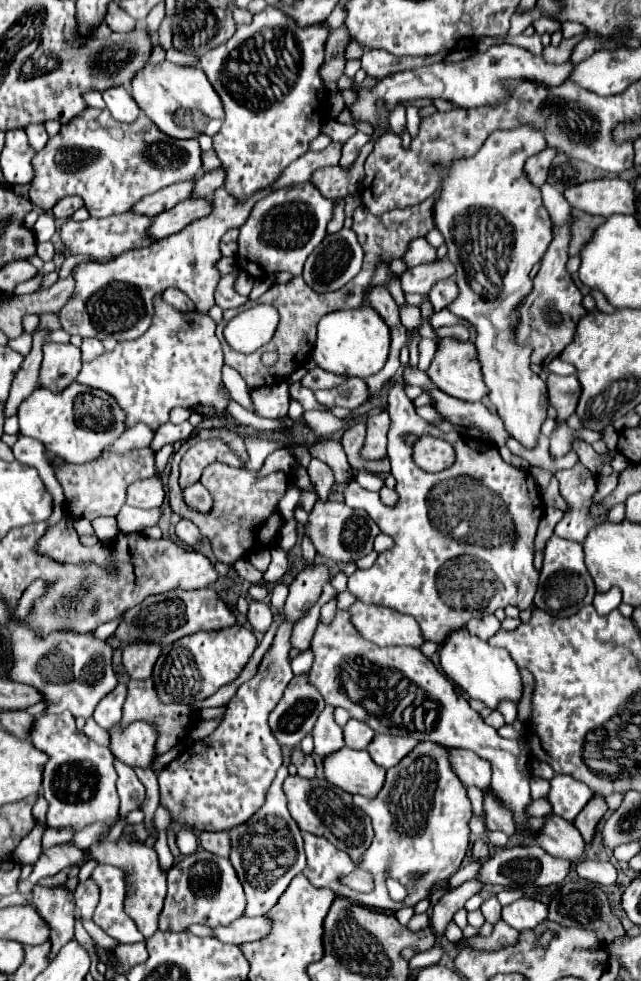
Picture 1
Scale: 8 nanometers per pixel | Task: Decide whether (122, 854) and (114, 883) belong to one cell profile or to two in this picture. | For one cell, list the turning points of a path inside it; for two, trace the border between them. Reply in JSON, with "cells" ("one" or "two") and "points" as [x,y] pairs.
{"cells":"two","points":[[99,865],[115,866],[124,873],[126,889],[124,908],[126,914],[134,921],[136,928],[144,935],[145,939]]}

